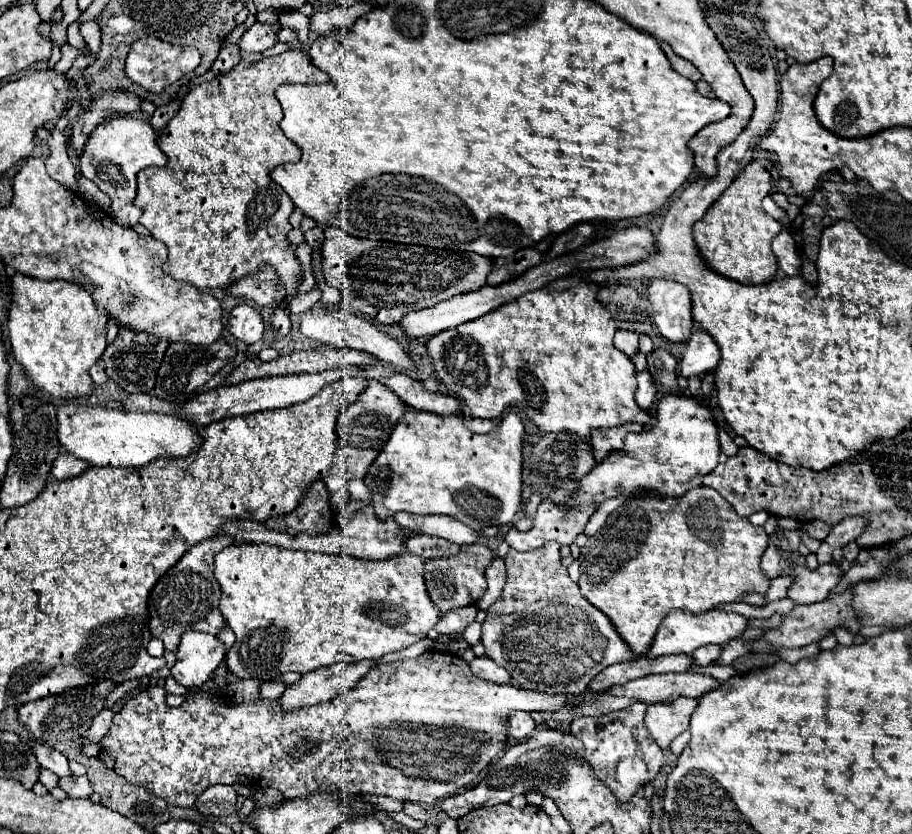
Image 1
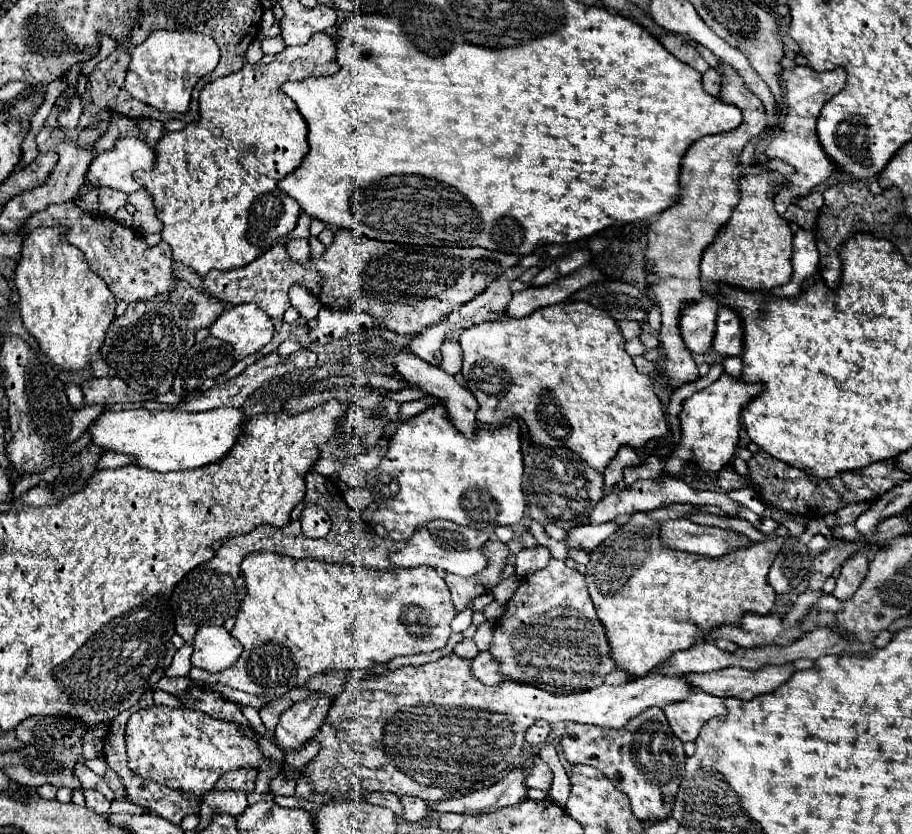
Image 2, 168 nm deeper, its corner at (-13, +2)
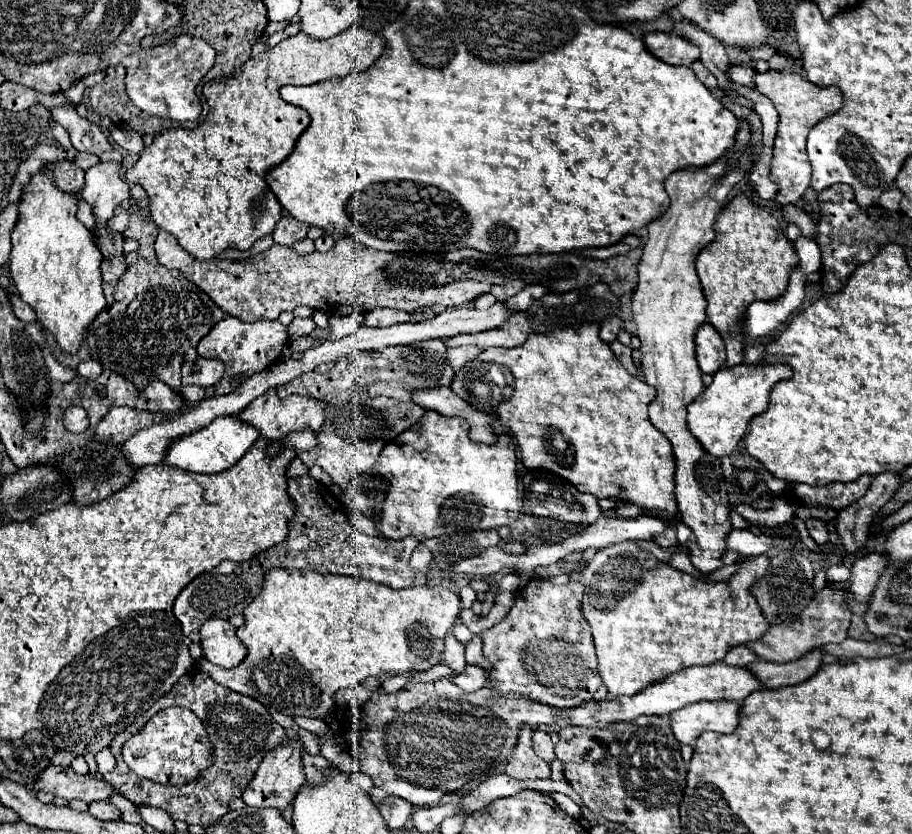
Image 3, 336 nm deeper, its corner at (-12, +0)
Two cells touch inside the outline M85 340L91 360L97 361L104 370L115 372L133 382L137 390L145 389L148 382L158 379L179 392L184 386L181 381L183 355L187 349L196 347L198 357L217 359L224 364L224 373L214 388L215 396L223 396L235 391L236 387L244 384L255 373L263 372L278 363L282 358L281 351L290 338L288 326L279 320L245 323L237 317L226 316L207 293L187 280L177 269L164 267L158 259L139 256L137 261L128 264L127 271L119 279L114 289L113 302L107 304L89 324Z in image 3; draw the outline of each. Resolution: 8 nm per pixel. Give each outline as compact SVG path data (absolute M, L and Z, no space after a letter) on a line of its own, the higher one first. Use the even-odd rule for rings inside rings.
M139 256L119 279L113 302L89 324L85 340L91 360L133 382L137 390L158 379L179 392L184 386L181 378L185 351L196 347L225 317L207 293L177 269L164 267L158 259Z
M226 316L196 346L198 357L217 359L224 364L224 373L216 384L215 396L228 395L255 373L263 372L278 363L289 338L288 326L279 320L259 320L245 323L237 317Z

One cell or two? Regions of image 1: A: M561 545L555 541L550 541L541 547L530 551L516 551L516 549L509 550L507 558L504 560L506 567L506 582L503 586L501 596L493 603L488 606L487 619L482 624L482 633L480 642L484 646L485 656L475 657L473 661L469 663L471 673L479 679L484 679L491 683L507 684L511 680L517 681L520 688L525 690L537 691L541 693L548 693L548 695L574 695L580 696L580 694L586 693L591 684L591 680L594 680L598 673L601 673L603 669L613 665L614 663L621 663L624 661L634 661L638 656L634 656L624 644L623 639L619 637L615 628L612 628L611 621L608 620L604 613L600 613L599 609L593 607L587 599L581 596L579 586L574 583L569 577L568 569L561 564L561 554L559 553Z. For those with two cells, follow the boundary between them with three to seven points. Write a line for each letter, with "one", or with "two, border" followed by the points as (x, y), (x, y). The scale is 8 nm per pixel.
A: two, border (485, 656), (488, 656), (502, 666), (511, 679)

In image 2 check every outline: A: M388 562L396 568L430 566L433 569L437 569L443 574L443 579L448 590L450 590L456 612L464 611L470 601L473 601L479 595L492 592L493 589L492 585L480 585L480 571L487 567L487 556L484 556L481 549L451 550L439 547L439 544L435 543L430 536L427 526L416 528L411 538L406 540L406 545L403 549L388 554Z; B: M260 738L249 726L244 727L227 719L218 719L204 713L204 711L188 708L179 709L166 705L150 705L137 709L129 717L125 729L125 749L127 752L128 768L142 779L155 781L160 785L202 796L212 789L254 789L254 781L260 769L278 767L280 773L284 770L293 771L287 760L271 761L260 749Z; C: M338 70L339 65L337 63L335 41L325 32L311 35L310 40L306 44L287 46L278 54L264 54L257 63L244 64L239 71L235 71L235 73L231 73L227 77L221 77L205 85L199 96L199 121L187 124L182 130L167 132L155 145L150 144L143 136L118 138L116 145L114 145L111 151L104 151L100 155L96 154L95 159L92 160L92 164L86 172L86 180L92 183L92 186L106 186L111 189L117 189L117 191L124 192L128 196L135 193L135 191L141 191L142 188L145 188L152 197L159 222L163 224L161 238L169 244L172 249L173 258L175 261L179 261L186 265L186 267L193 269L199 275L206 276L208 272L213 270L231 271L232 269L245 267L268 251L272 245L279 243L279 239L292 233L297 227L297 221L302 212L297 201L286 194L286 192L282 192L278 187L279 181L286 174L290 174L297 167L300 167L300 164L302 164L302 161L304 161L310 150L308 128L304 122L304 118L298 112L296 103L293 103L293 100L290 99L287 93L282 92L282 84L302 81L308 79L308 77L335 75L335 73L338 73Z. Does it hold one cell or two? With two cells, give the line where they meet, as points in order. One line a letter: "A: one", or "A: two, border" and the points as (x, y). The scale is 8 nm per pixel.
A: two, border (479, 572), (469, 576), (461, 576), (447, 571), (442, 573)
B: two, border (257, 770), (250, 766), (230, 770), (215, 783), (215, 788)
C: two, border (154, 145), (156, 161), (153, 166), (139, 169), (133, 175), (143, 187)

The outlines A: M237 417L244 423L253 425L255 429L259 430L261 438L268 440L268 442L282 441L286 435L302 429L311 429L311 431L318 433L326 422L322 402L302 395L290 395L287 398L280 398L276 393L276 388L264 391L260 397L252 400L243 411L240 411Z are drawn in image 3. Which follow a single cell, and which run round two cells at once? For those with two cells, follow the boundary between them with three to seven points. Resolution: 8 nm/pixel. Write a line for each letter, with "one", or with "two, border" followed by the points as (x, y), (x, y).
A: one

